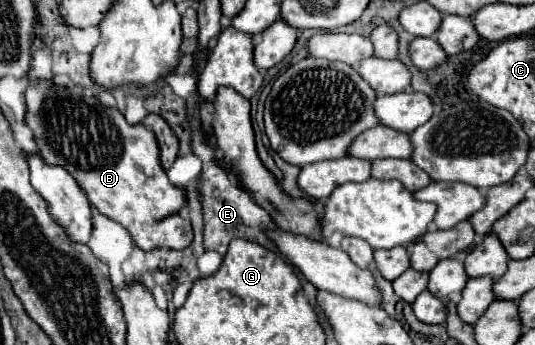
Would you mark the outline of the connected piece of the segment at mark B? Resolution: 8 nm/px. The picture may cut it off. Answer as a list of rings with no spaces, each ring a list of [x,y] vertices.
[[[33,81],[25,91],[27,111],[23,123],[33,131],[37,153],[47,165],[59,165],[71,173],[77,185],[85,191],[89,203],[111,221],[121,223],[137,247],[143,251],[167,247],[181,250],[189,246],[193,239],[191,223],[183,213],[173,213],[185,207],[185,191],[169,183],[163,167],[159,165],[159,145],[147,127],[129,125],[123,113],[115,107],[103,105],[97,95],[85,95],[81,89],[71,91],[69,87],[57,85],[55,81]]]

